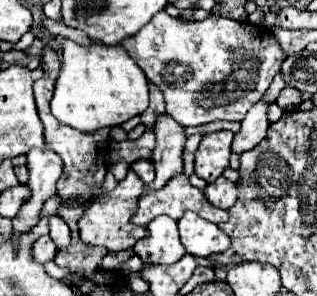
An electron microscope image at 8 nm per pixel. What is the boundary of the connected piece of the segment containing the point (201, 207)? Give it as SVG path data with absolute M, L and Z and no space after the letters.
M183 173L171 177L161 189L147 187L139 199L139 209L131 221L135 225L147 227L157 215L169 215L179 221L185 211L195 211L211 223L227 221L227 211L213 207L205 199L203 191L193 187L189 183L189 177Z

